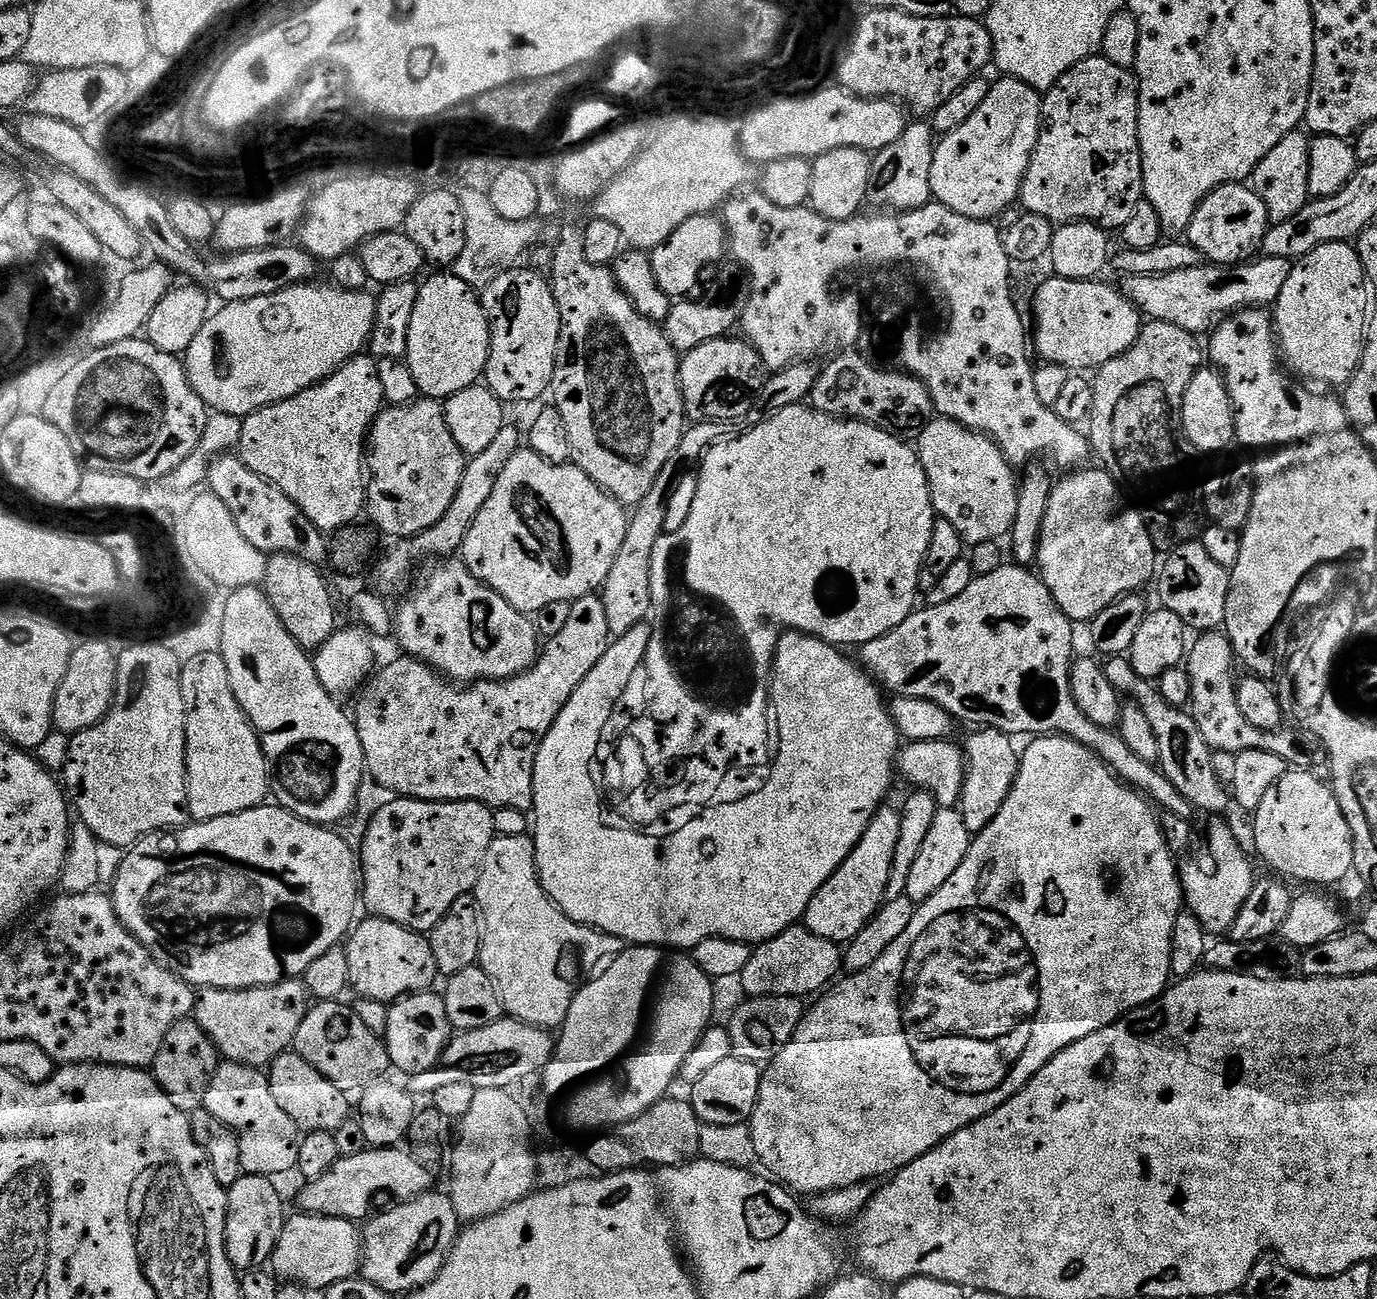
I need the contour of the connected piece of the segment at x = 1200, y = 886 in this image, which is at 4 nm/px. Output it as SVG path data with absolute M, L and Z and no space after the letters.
M1228 824L1209 826L1208 852L1212 855L1212 872L1207 872L1200 864L1183 865L1180 868L1180 887L1184 890L1187 911L1193 912L1209 934L1228 934L1242 906L1246 906L1246 898L1250 898L1258 873L1252 869L1239 838Z

